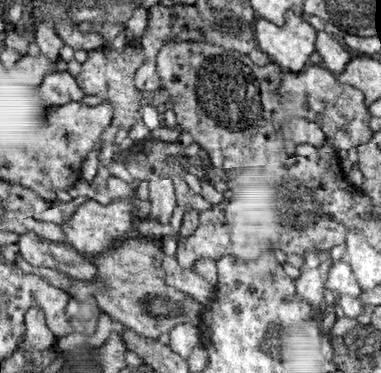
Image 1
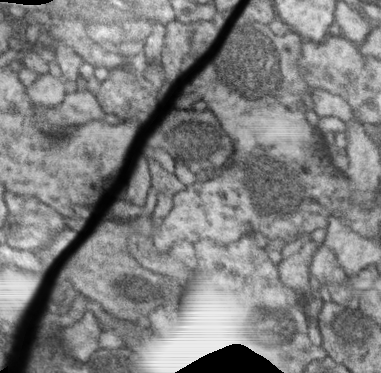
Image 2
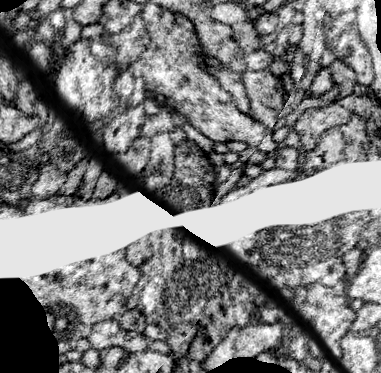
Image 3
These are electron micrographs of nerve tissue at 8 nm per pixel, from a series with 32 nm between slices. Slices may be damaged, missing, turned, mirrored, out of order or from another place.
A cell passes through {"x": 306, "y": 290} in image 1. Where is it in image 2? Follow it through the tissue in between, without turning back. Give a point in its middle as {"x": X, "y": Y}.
{"x": 293, "y": 272}

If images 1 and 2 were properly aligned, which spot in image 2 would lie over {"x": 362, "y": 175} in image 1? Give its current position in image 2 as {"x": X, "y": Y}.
{"x": 349, "y": 160}

